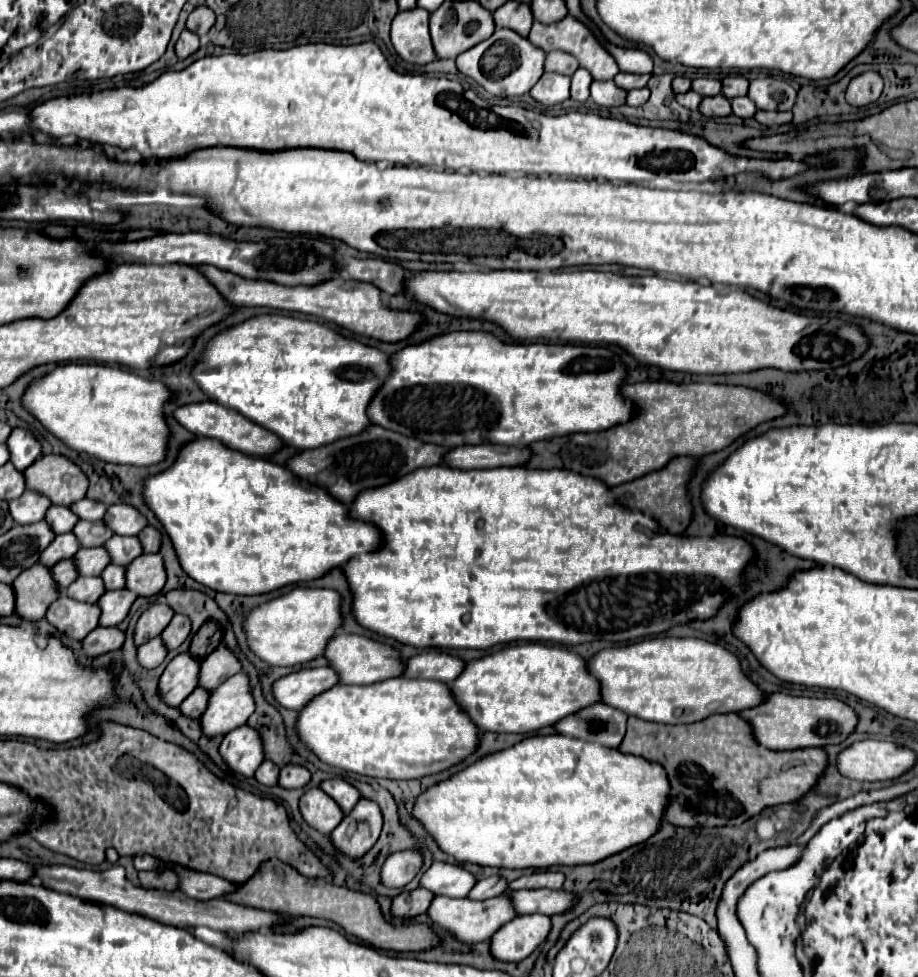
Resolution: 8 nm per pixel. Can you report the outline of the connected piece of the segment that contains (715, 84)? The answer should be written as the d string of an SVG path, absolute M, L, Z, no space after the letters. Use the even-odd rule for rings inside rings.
M697 78L693 80L693 90L701 96L717 96L721 94L721 82L713 78Z

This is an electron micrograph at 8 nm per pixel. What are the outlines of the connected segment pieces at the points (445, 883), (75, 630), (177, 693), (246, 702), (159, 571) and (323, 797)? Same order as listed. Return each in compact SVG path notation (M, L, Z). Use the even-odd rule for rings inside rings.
M433 862L433 866L421 878L423 888L431 890L437 896L451 898L465 898L475 882L477 880L469 870L447 862Z
M61 594L47 610L47 620L63 634L75 640L83 640L91 630L99 626L99 604L77 602Z
M189 652L175 656L159 680L163 700L169 706L179 706L197 688L199 670L201 660L193 658Z
M239 672L211 692L209 706L201 716L203 732L207 736L227 734L237 726L243 726L253 712L255 700L251 682L245 672Z
M141 554L127 566L127 588L139 596L153 596L165 586L167 574L161 554Z
M311 788L301 796L299 802L301 814L303 818L319 832L329 834L333 832L333 828L343 820L343 812L339 808L339 804L327 796L321 788Z

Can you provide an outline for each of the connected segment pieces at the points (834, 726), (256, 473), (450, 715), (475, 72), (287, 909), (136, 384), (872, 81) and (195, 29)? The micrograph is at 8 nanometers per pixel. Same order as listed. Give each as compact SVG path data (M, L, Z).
M769 694L769 698L761 706L745 710L739 716L751 722L757 742L771 750L841 744L855 732L855 726L859 722L855 710L841 700L805 698L805 696L787 696L787 694Z
M197 438L189 444L185 444L181 448L181 454L179 454L177 462L169 470L145 480L143 496L145 496L147 504L151 506L151 510L155 512L155 516L163 522L163 526L165 526L165 530L167 530L173 546L175 546L175 552L179 556L179 562L181 562L183 570L193 580L197 580L197 582L201 582L201 584L217 590L217 592L249 594L249 596L251 594L267 594L267 592L279 590L279 588L289 586L289 584L299 584L299 582L309 582L309 580L323 578L331 568L345 566L353 556L373 552L373 548L381 548L381 532L377 532L377 528L373 528L373 524L365 524L363 520L349 520L349 508L345 504L337 504L337 500L333 500L325 492L325 488L317 488L317 484L309 484L307 480L297 480L297 476L293 476L293 472L289 472L285 466L279 466L275 462L243 454L239 450L233 450L225 444L221 444L215 438Z
M405 676L369 686L333 686L299 712L297 730L301 740L323 762L363 776L391 780L415 780L449 770L471 756L481 742L481 730L477 730L473 720L453 704L447 684L435 680L409 680Z
M497 28L493 36L489 36L489 40L457 56L459 72L473 78L479 86L495 96L521 96L529 92L543 76L543 62L545 52L509 28Z
M277 860L277 866L273 862L267 862L259 868L259 872L247 882L241 884L235 894L229 894L227 900L261 908L261 910L273 910L293 916L315 916L315 918L327 918L337 922L345 928L347 934L357 936L369 946L381 948L381 950L395 950L395 952L423 952L431 950L441 944L441 938L427 926L427 924L407 924L405 926L393 926L389 924L383 914L381 906L375 896L365 892L355 892L343 886L335 886L323 878L307 878L301 876L295 868L291 868L285 862Z
M103 364L55 366L51 374L33 382L25 396L25 408L59 440L77 452L85 452L113 464L153 466L165 460L169 426L165 406L175 392L159 380L147 380Z
M865 72L851 80L845 100L857 108L867 106L881 96L881 90L883 90L883 78L877 72Z
M199 6L187 18L187 30L191 30L197 36L205 36L213 24L215 24L215 14L207 6Z

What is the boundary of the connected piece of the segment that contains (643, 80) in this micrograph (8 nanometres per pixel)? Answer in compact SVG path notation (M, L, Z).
M619 72L613 80L619 88L623 90L633 90L633 88L643 88L647 86L651 74L627 74L627 72Z

